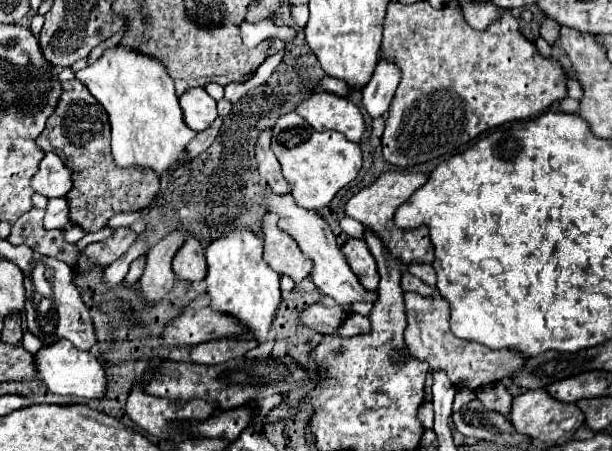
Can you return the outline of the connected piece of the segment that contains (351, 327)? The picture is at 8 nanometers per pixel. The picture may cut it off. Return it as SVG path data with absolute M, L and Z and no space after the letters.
M351 313L345 319L345 323L339 327L341 337L355 337L355 335L361 335L361 333L367 333L367 331L371 331L369 317L363 317L363 315L357 315L357 313Z

